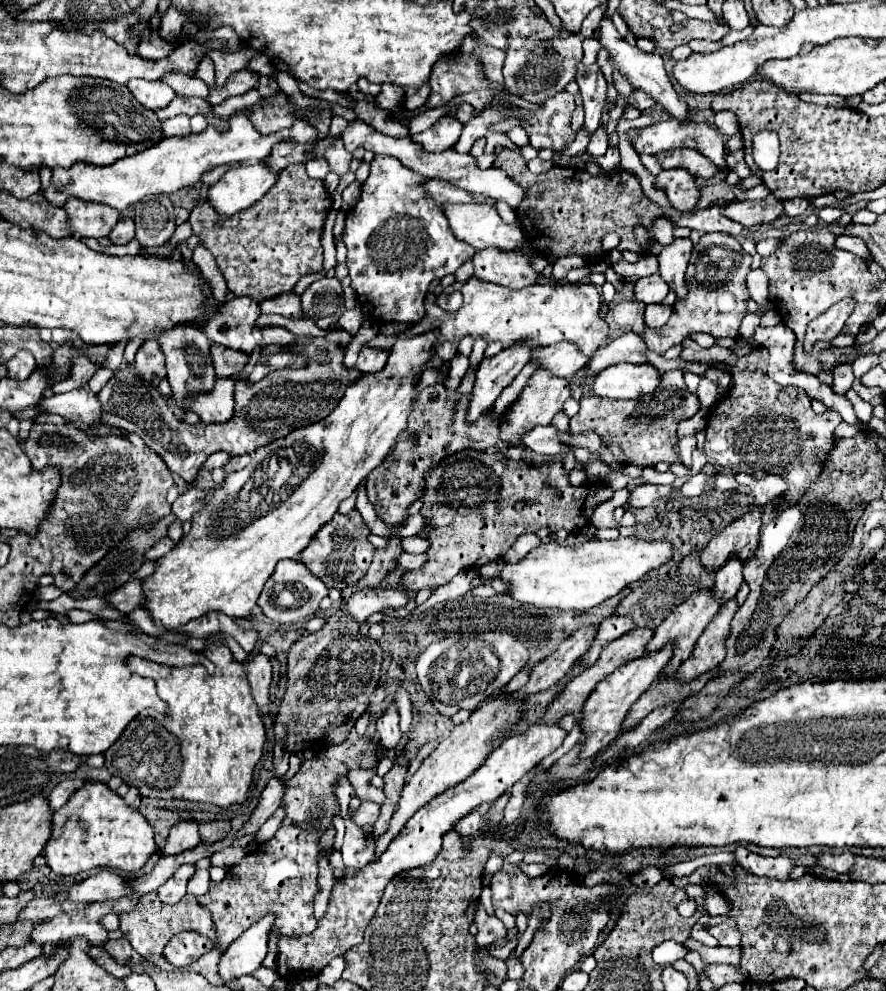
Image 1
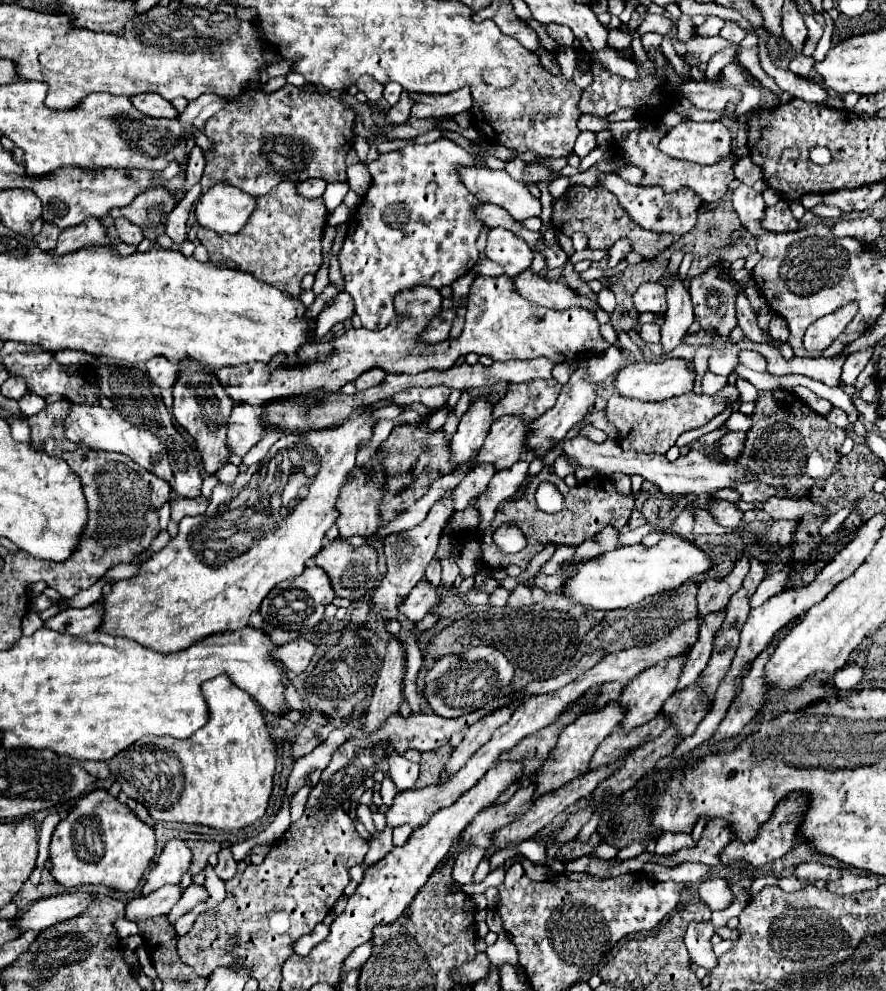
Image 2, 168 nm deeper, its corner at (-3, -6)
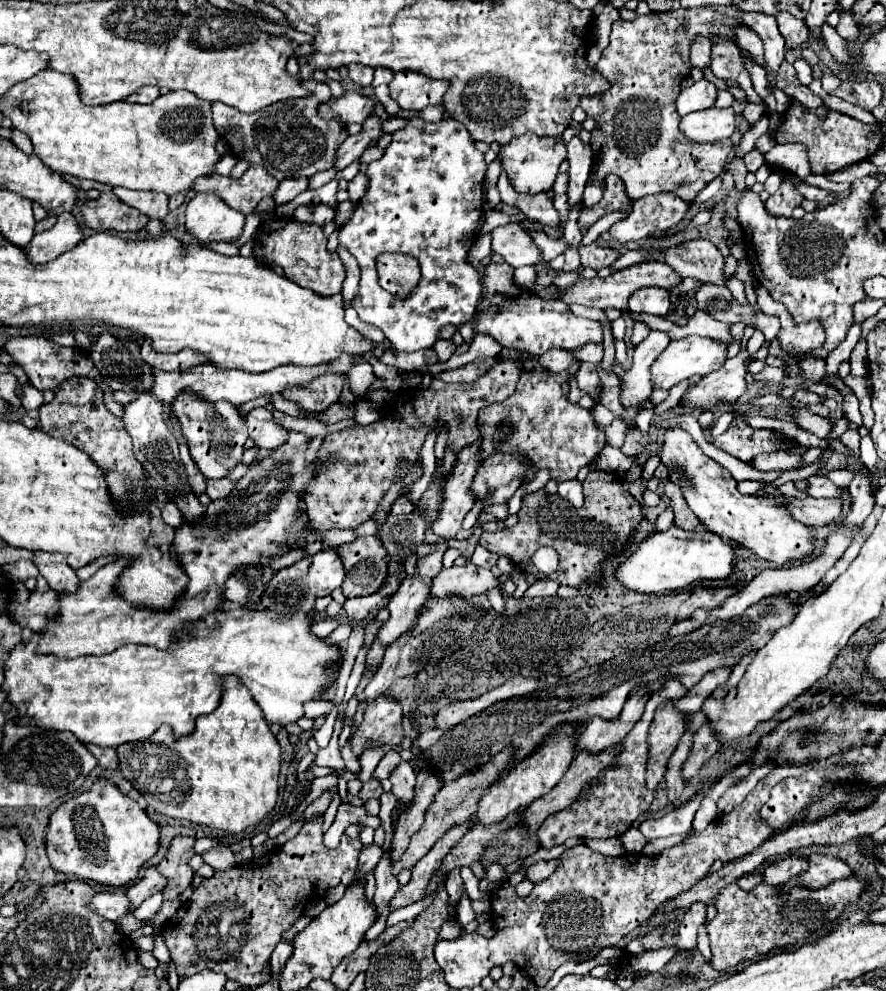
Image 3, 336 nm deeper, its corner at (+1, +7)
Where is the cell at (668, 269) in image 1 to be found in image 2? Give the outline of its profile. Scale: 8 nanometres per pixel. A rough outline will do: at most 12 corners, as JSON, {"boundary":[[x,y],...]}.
{"boundary":[[677,277],[667,289],[661,355],[681,343],[695,319],[689,291]]}

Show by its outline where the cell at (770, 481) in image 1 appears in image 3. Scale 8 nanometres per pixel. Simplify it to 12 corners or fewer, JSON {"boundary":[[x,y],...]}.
{"boundary":[[791,498],[783,508],[805,526],[841,514],[841,498]]}

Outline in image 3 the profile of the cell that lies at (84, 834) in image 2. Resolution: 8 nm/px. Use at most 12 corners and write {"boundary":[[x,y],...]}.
{"boundary":[[105,778],[49,818],[57,872],[127,886],[159,826]]}

